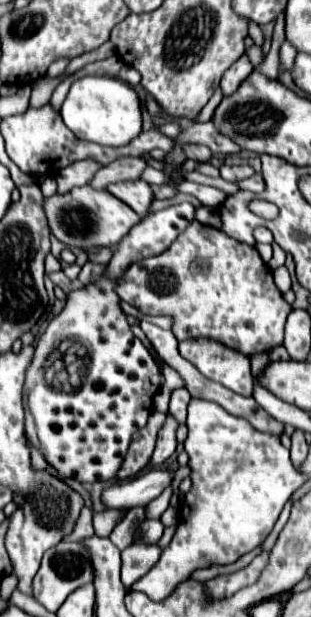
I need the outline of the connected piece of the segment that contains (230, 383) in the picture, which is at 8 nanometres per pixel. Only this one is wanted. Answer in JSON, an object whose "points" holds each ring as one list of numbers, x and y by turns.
{"points":[[188,339,180,343,180,355,188,359,206,379,216,381,240,395,252,395,250,359,214,343,212,339]]}

